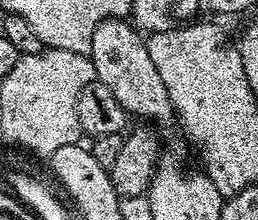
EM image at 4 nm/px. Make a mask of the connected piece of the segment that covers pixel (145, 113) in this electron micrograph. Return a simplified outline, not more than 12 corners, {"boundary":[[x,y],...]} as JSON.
{"boundary":[[103,20],[88,58],[130,116],[174,118],[132,22]]}

